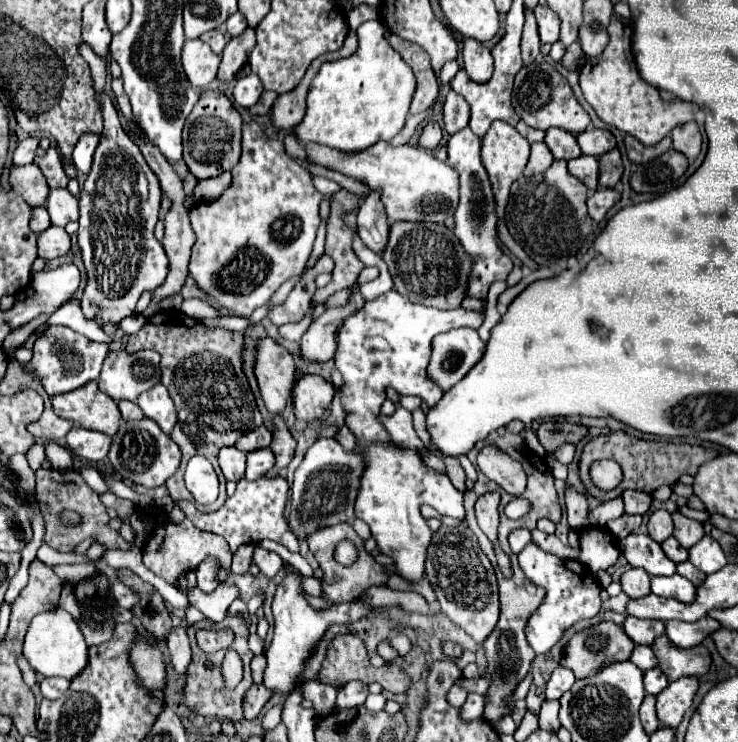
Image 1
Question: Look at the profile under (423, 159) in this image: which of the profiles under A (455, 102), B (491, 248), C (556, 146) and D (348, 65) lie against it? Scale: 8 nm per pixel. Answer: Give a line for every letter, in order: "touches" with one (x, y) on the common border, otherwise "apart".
A: apart
B: touches (458, 185)
C: apart
D: touches (333, 147)

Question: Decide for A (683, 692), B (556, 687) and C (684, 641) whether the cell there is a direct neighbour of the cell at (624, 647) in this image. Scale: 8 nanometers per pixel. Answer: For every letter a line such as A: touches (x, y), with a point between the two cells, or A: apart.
A: apart
B: touches (569, 670)
C: apart

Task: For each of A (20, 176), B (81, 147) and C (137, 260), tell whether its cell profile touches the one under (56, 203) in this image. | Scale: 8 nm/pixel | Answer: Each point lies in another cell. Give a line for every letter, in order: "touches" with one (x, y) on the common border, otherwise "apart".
A: touches (47, 197)
B: apart
C: touches (78, 208)

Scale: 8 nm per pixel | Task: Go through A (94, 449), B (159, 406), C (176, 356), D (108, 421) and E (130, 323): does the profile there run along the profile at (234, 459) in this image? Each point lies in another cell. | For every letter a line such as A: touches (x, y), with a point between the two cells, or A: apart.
A: apart
B: apart
C: touches (218, 461)
D: apart
E: apart

